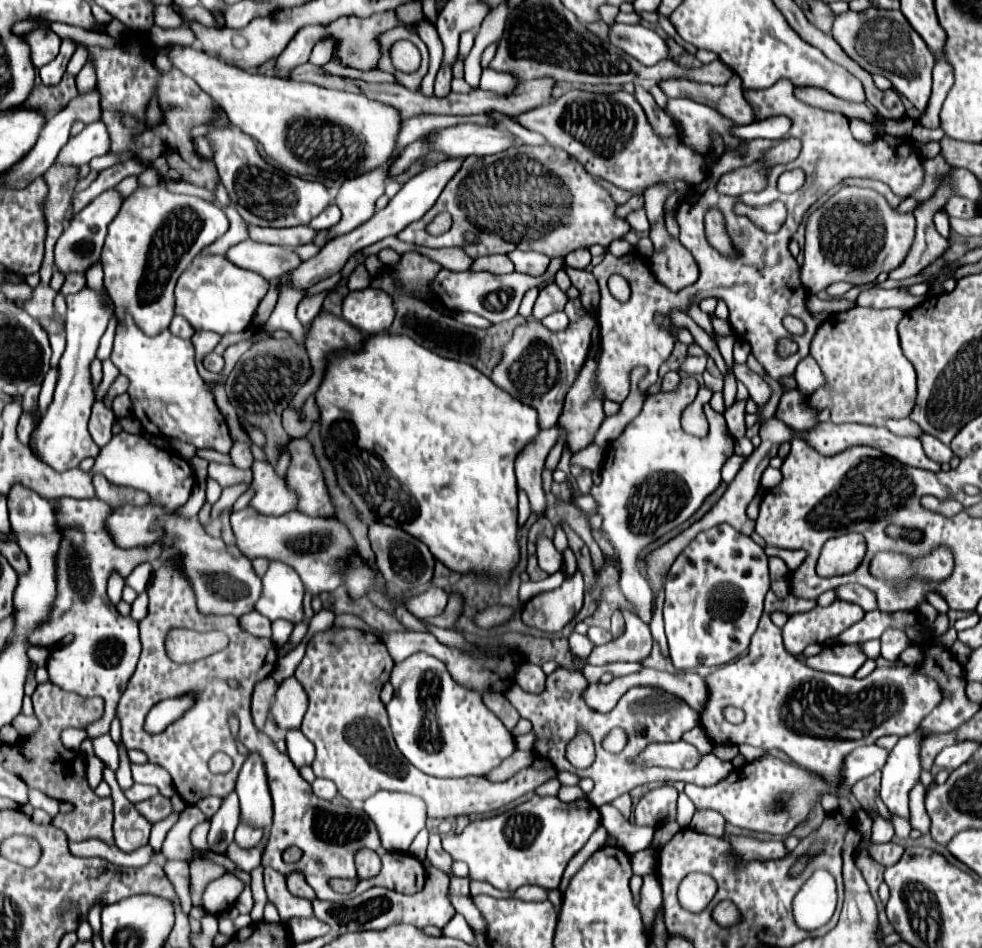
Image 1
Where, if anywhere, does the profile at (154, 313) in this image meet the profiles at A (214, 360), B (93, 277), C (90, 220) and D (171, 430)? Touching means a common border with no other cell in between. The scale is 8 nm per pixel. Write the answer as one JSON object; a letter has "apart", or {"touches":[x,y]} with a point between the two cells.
{"A":"apart","B":{"touches":[103,276]},"C":{"touches":[107,229]},"D":{"touches":[139,327]}}

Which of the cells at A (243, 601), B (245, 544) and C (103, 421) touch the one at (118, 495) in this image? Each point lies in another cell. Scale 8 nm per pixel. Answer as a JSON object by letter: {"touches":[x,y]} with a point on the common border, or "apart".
{"A":{"touches":[126,487]},"B":"apart","C":"apart"}

